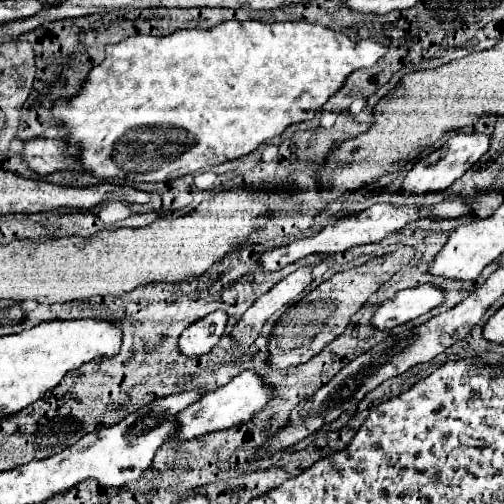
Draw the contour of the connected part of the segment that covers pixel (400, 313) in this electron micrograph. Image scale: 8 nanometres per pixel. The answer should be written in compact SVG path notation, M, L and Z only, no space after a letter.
M432 284L402 290L396 296L380 302L370 324L376 330L382 330L382 328L392 330L392 328L406 324L406 322L434 310L436 306L440 306L442 296L444 296L444 292Z

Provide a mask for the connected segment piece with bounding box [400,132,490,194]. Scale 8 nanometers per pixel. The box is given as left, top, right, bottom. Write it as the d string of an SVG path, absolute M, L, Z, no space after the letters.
M454 134L450 136L442 148L434 150L432 154L428 154L426 158L422 158L420 162L416 162L412 166L412 170L406 174L400 192L404 194L424 194L424 192L442 192L448 186L452 186L452 182L456 182L468 168L472 168L480 156L488 150L490 146L490 138L486 134Z

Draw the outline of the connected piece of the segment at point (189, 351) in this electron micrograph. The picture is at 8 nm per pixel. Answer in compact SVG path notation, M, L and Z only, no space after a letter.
M216 310L208 314L206 318L194 322L188 330L182 332L178 350L184 356L202 356L208 354L220 340L226 328L226 314L222 310Z

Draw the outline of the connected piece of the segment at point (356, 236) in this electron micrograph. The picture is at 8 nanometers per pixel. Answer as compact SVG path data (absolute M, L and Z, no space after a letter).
M460 198L456 200L444 200L432 208L412 208L412 206L400 206L400 208L394 208L392 204L374 204L366 210L360 210L360 212L354 212L354 214L348 214L348 216L342 216L336 224L332 226L326 226L322 228L318 234L310 236L310 238L302 238L302 240L294 240L290 244L284 244L284 246L278 246L278 248L270 248L266 252L260 254L258 258L258 264L264 272L274 272L274 270L280 270L300 258L306 258L310 254L336 254L336 252L342 252L342 250L348 250L348 248L354 248L354 246L360 246L360 244L370 244L370 242L376 242L376 240L382 240L384 236L400 230L402 226L410 224L410 222L418 222L418 220L446 220L446 218L458 218L458 216L464 216L470 212L470 204L462 202Z

